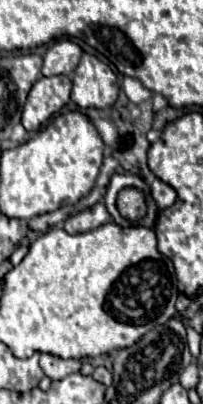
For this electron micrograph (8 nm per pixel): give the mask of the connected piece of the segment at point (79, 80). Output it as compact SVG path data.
M82 55L72 83L72 101L82 109L108 109L118 99L120 87L114 71L94 55Z

